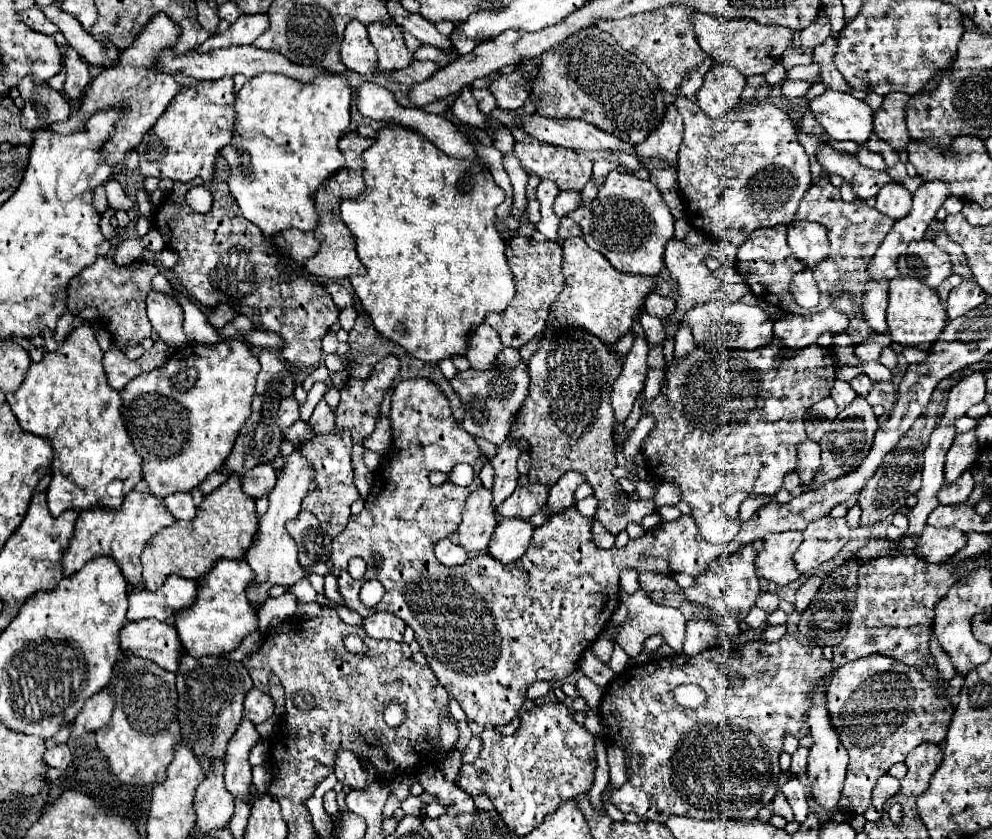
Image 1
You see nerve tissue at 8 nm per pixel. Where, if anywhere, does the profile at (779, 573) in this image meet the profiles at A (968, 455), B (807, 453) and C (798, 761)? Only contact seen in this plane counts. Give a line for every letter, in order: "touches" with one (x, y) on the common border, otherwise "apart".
A: apart
B: apart
C: apart

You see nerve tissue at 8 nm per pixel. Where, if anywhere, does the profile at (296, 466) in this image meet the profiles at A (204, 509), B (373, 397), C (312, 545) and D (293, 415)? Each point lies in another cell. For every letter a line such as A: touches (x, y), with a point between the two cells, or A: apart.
A: touches (253, 538)
B: apart
C: touches (293, 539)
D: apart

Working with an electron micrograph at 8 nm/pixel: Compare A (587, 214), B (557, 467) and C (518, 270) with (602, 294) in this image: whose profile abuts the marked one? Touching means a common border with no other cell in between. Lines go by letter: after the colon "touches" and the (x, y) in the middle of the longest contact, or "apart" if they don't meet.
A: touches (610, 263)
B: touches (584, 330)
C: touches (563, 284)

